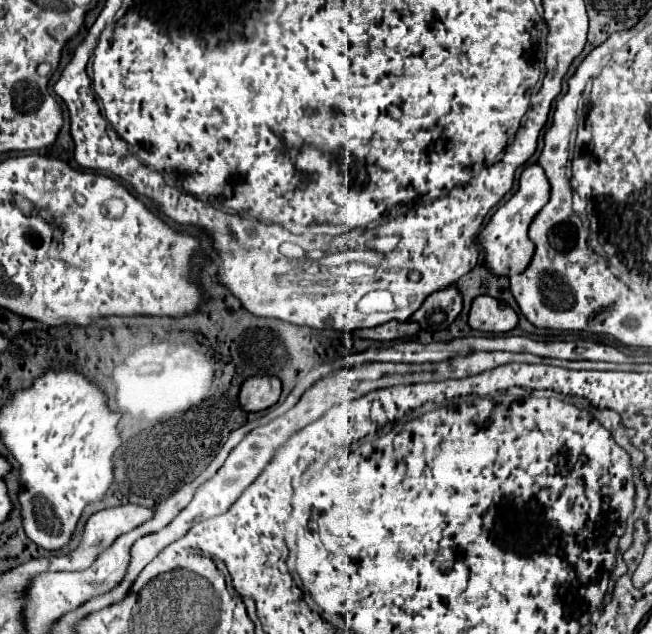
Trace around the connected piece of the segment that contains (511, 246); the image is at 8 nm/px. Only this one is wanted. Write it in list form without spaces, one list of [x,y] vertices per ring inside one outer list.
[[[537,161],[527,165],[519,177],[517,193],[493,213],[487,227],[479,233],[477,243],[485,251],[485,267],[495,277],[511,277],[511,275],[523,273],[529,267],[535,245],[529,239],[527,231],[531,221],[537,217],[537,213],[547,205],[549,193],[551,193],[551,185],[549,185],[549,179],[545,177],[545,171],[541,171],[541,165]]]

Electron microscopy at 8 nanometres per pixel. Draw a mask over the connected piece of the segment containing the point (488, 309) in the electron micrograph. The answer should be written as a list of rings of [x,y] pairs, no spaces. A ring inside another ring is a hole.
[[[481,295],[473,301],[469,311],[469,327],[483,333],[507,333],[515,329],[517,313],[503,301]]]

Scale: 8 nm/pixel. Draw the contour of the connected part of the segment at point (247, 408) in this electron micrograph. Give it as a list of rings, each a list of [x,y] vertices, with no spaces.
[[[249,377],[239,391],[239,405],[245,413],[257,413],[273,407],[281,397],[277,377]]]

